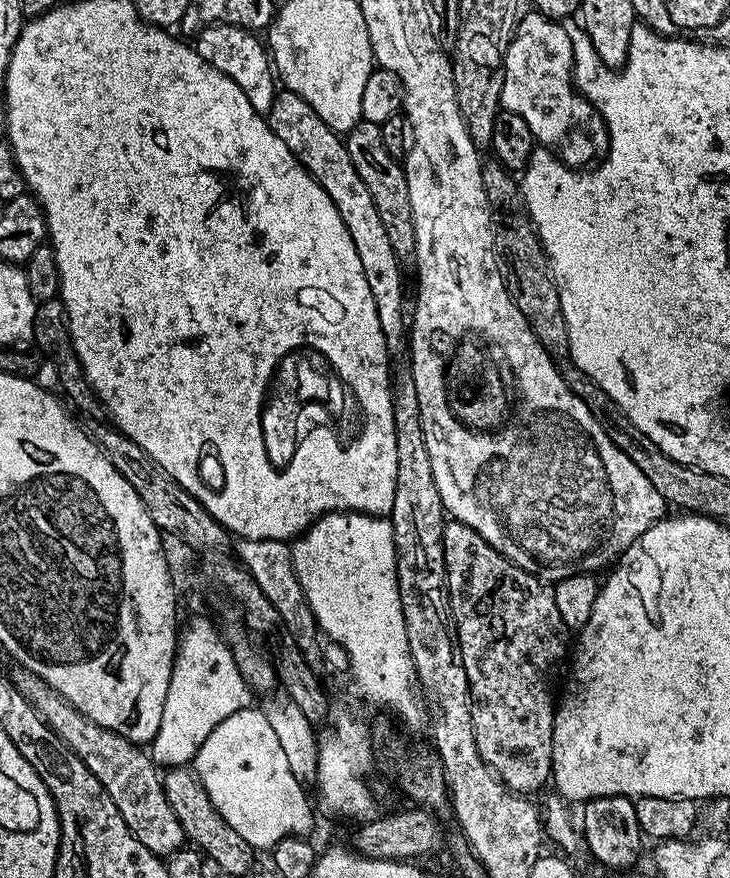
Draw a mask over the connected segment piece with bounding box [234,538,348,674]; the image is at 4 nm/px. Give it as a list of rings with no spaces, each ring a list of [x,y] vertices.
[[[237,539],[234,544],[234,556],[250,575],[253,582],[266,594],[270,606],[278,610],[281,621],[287,629],[291,643],[297,644],[303,650],[308,659],[308,665],[313,672],[325,674],[324,672],[336,672],[347,665],[348,655],[340,645],[325,638],[318,625],[310,606],[304,597],[302,586],[296,577],[294,562],[292,561],[292,544],[282,540],[245,540]]]

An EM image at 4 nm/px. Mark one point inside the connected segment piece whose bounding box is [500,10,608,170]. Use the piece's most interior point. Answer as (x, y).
(538, 86)

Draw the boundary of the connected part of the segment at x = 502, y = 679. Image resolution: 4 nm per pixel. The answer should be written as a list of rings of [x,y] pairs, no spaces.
[[[449,519],[442,528],[442,539],[444,542],[444,566],[446,569],[446,591],[448,594],[448,607],[451,619],[454,621],[454,640],[458,645],[458,664],[462,669],[462,674],[468,680],[468,709],[474,722],[474,742],[478,742],[478,754],[492,767],[492,771],[501,782],[512,792],[529,794],[536,792],[545,783],[549,783],[552,775],[552,727],[556,712],[552,708],[552,688],[548,683],[552,680],[552,663],[556,656],[564,652],[564,640],[560,637],[560,632],[565,631],[562,618],[558,614],[558,606],[554,602],[554,591],[545,581],[538,576],[531,576],[526,570],[519,568],[512,560],[506,559],[494,546],[490,546],[470,526],[462,522]]]

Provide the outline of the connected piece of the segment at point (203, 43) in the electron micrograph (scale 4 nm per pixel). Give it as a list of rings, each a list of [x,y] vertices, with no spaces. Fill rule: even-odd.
[[[211,24],[195,37],[194,50],[208,65],[214,66],[214,70],[218,70],[220,75],[230,78],[233,84],[237,84],[240,92],[246,94],[249,108],[258,110],[261,114],[267,114],[278,91],[278,80],[274,75],[274,65],[265,41],[259,40],[256,36],[259,35],[255,31],[240,28],[236,24]]]

